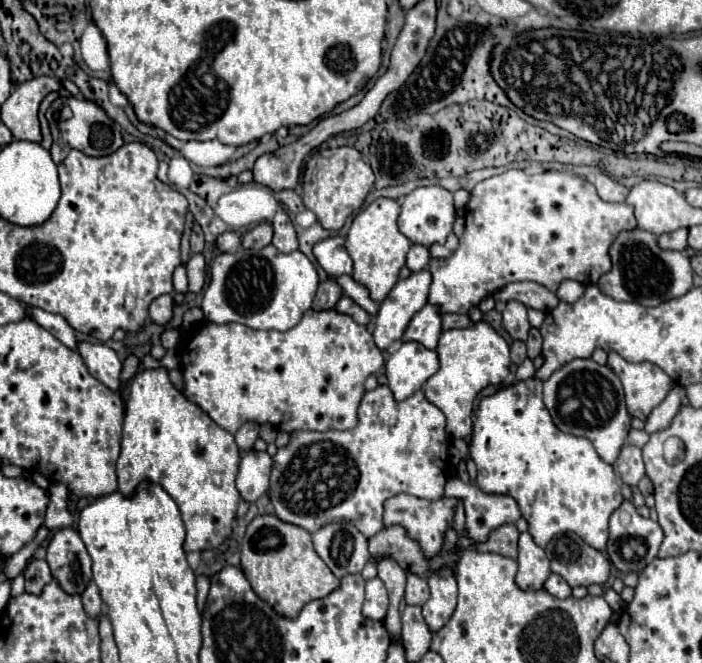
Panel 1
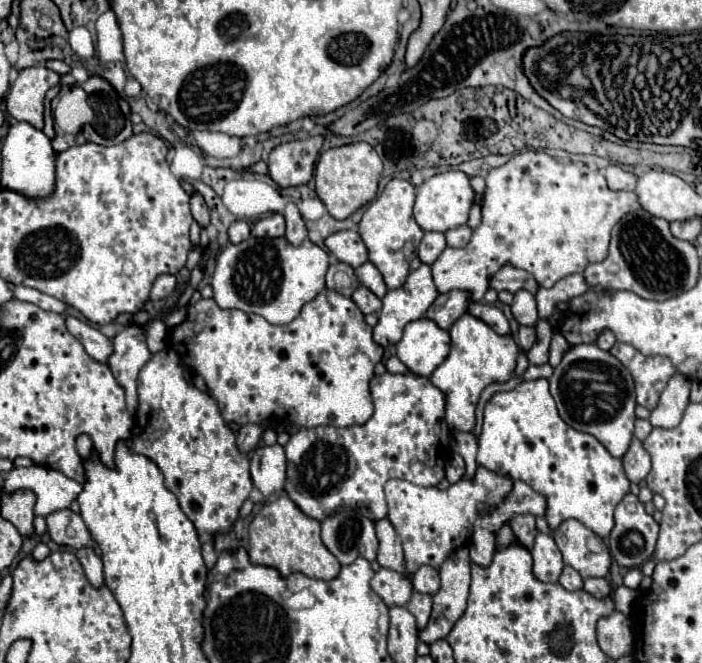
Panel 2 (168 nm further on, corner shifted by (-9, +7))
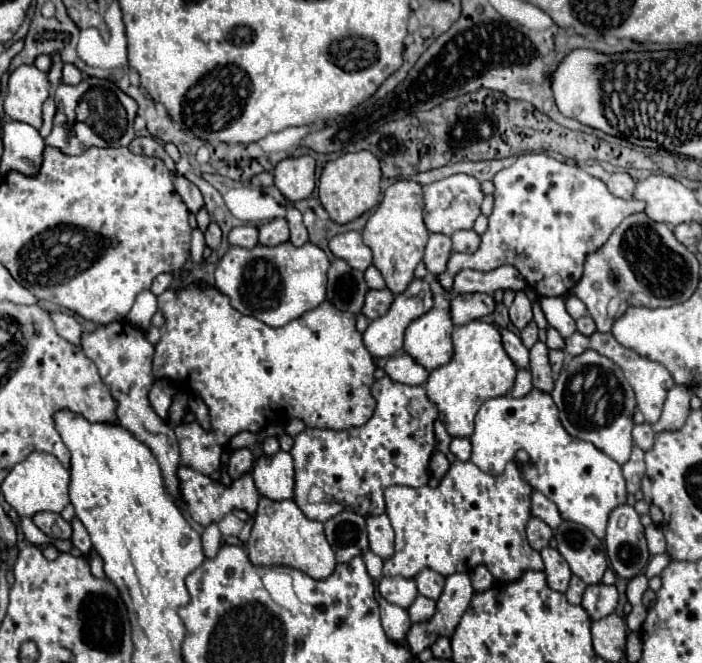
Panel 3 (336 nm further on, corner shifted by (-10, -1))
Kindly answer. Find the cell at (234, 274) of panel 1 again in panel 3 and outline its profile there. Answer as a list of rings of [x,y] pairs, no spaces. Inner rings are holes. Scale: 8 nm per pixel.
[[[280,243],[274,247],[256,245],[252,249],[230,247],[216,267],[216,289],[230,297],[230,305],[260,319],[272,329],[284,327],[306,311],[316,309],[326,299],[326,271],[330,261],[326,253],[314,243],[294,247]]]

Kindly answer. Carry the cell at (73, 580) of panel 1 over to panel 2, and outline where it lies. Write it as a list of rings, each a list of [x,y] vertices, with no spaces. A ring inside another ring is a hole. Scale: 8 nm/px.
[[[71,509],[53,511],[45,519],[47,519],[47,531],[57,545],[67,545],[73,549],[91,545],[99,553],[99,547],[91,539],[83,519],[77,513],[73,513]]]

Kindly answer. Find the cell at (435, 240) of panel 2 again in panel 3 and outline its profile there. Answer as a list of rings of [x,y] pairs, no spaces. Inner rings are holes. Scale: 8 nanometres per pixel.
[[[438,233],[430,235],[426,251],[424,251],[424,265],[432,277],[440,275],[446,269],[446,261],[448,261],[450,253],[452,253],[450,237],[438,235]]]

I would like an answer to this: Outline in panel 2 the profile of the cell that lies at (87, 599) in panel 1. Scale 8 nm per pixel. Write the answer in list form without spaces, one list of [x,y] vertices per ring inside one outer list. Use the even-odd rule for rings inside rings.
[[[81,547],[81,549],[77,549],[77,557],[79,557],[81,565],[83,565],[83,571],[85,571],[89,583],[95,585],[95,587],[101,587],[101,583],[103,583],[103,563],[95,555],[93,547]]]

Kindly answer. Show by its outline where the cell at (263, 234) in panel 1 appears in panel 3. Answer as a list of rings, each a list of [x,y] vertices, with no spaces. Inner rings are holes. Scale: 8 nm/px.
[[[272,219],[260,225],[260,245],[280,245],[288,241],[288,223],[284,219]]]

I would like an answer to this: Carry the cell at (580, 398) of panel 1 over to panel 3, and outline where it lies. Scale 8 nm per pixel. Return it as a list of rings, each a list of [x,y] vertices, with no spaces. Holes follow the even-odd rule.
[[[588,349],[572,357],[572,361],[560,371],[550,395],[560,411],[564,429],[572,437],[590,441],[620,465],[630,459],[630,451],[634,445],[632,413],[636,407],[636,395],[618,365],[614,365],[608,357]]]

